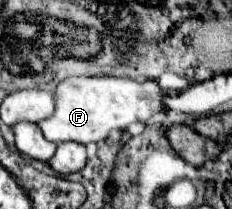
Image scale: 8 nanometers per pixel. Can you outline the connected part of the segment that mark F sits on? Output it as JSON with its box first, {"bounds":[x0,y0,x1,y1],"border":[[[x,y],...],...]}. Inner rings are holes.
{"bounds":[40,77,166,145],"border":[[[68,77],[64,79],[56,93],[56,111],[50,119],[40,123],[40,129],[48,141],[64,143],[76,141],[82,145],[98,143],[118,133],[118,137],[132,123],[148,123],[164,111],[166,91],[160,89],[156,81],[136,83],[122,77]]]}

